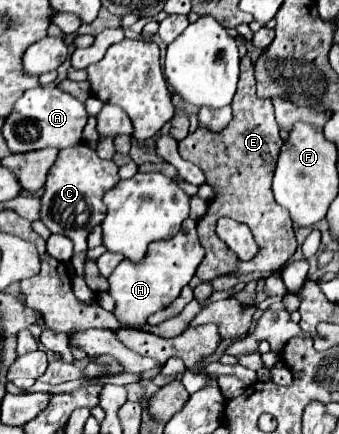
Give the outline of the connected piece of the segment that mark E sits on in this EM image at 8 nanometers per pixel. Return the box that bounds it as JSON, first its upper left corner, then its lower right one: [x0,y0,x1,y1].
[179,57,297,281]

